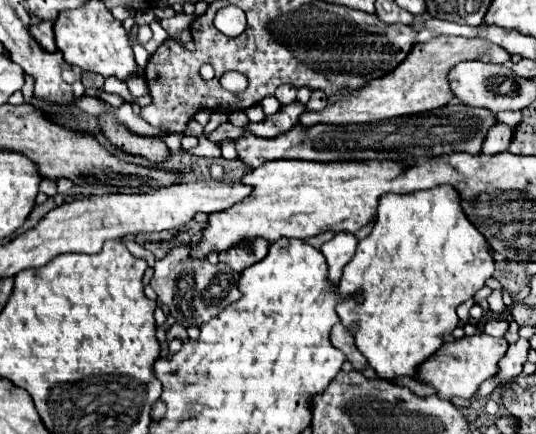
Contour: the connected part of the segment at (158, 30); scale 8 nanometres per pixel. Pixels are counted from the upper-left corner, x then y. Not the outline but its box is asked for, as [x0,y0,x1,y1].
[144,20,168,55]

